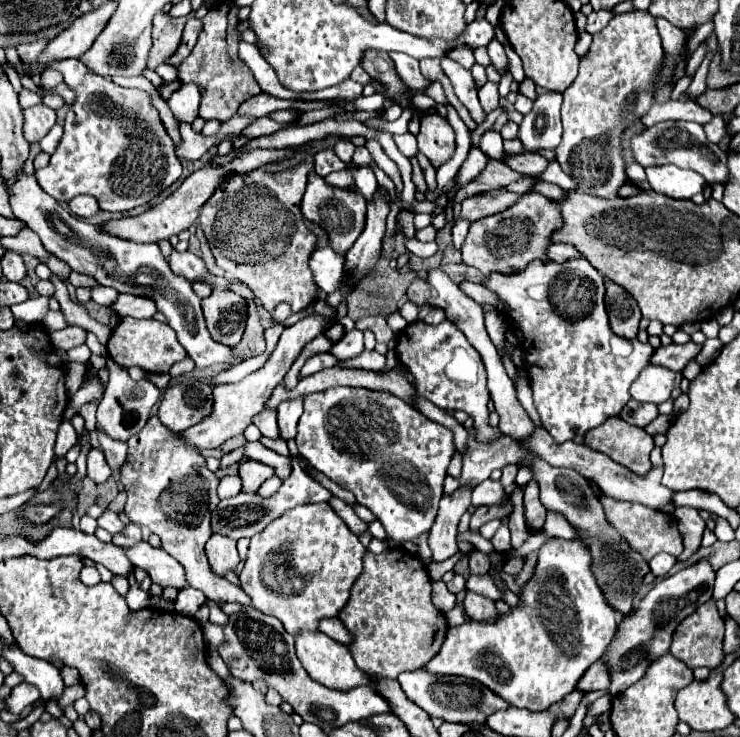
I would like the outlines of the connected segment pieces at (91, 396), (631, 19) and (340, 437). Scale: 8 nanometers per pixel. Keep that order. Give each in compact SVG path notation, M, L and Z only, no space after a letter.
M93 379L93 381L89 381L85 387L81 387L81 389L71 397L71 407L78 412L79 408L83 407L85 403L95 401L95 399L101 399L101 395L103 395L103 387L101 387L99 379Z
M629 11L623 15L615 15L605 29L593 35L589 51L581 57L577 79L563 91L563 139L555 149L557 161L561 163L563 171L577 183L579 191L593 197L615 197L617 191L627 183L621 147L623 131L639 123L641 117L647 115L653 103L653 79L657 77L663 54L656 21L649 15L649 11Z
M333 387L305 397L305 411L299 419L295 441L299 453L317 471L351 491L361 505L371 509L371 513L383 523L387 541L407 543L429 533L443 491L443 475L447 473L453 453L453 433L447 427L427 419L393 393L361 387Z

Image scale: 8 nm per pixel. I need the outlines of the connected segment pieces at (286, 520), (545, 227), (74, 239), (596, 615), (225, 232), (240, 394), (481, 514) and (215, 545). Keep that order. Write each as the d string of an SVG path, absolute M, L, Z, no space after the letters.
M307 503L297 505L271 521L261 533L251 537L247 561L239 575L241 587L251 597L253 607L265 615L277 617L287 633L315 631L317 621L323 617L337 617L341 607L349 599L349 589L363 569L365 547L359 543L357 535L349 531L345 521L333 511L329 503Z
M531 191L523 195L523 199L513 205L513 209L471 223L469 235L461 247L463 263L479 269L483 275L489 275L493 271L497 273L521 271L521 267L525 267L535 259L547 261L545 249L551 245L549 235L559 225L561 225L561 213L557 203L543 197L541 193Z
M25 171L17 173L15 181L9 185L9 201L13 215L25 221L27 227L41 237L45 249L55 257L59 257L61 261L65 261L73 271L91 275L101 285L113 287L119 293L145 295L153 299L157 303L157 309L167 317L167 323L177 331L181 345L189 351L189 357L195 361L195 369L203 371L209 365L233 361L231 347L225 347L211 339L205 327L205 317L201 315L199 297L193 293L191 283L187 279L173 275L173 271L169 269L167 261L159 251L159 245L129 243L125 239L105 235L105 231L101 231L97 225L73 217L67 209L59 205L57 199L41 191L35 173Z
M549 537L537 553L535 573L523 585L519 599L521 603L517 607L511 607L507 615L499 615L495 621L465 621L459 627L449 627L439 655L435 655L425 669L433 675L463 675L477 679L491 691L497 691L497 695L509 699L511 705L529 711L545 711L561 701L575 689L587 667L605 653L617 627L617 611L609 605L605 593L597 585L589 547L581 543L581 539Z
M301 161L291 169L263 173L259 183L249 183L247 173L227 175L221 181L221 185L215 189L215 193L209 197L209 201L201 207L199 213L199 225L211 245L217 265L229 277L247 283L247 287L255 293L255 297L263 303L267 311L271 311L277 303L285 301L293 307L293 313L297 313L299 309L307 307L317 299L317 285L307 265L307 259L315 249L317 237L313 237L313 233L305 227L301 215L301 199L305 195L307 179L313 169L315 169L315 161Z
M309 315L305 319L301 319L299 323L287 327L283 333L281 333L281 339L277 343L277 347L273 349L273 353L269 355L267 363L257 369L255 373L247 375L243 381L239 383L229 383L229 385L215 385L213 387L213 413L209 415L209 419L185 429L183 433L177 433L175 437L185 445L185 447L191 447L191 449L197 449L197 451L205 451L205 449L213 449L213 447L219 447L221 443L225 443L229 437L233 435L239 435L247 429L247 425L253 421L255 415L259 415L263 409L265 409L265 403L269 399L269 395L273 393L273 389L283 381L285 373L289 371L289 367L295 363L295 359L301 355L303 347L313 341L317 335L323 333L323 329L331 323L329 317L325 315Z
M511 501L505 503L503 507L499 505L493 505L493 507L477 507L475 513L471 515L471 531L479 531L481 525L485 525L487 521L493 521L493 519L501 519L505 515L509 515L513 511L511 507Z
M211 535L205 551L207 551L207 559L213 573L219 577L225 577L225 573L235 571L241 561L235 541L225 535Z

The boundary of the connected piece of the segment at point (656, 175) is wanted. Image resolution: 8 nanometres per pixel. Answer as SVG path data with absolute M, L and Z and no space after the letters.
M677 165L663 167L647 167L647 181L651 189L659 195L671 199L691 199L699 191L703 191L705 179L689 169L681 169Z

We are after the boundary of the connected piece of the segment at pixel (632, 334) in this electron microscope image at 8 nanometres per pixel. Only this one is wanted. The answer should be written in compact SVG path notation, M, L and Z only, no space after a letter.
M605 279L605 285L607 285L605 299L607 299L611 331L625 339L637 339L641 321L641 311L637 307L637 301L617 283Z

